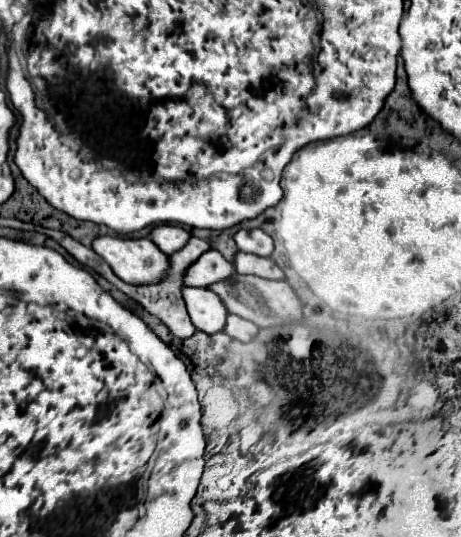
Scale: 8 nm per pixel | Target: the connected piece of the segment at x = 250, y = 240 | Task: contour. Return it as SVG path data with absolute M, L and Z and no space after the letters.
M240 228L234 234L234 240L236 240L238 250L250 252L250 254L256 254L256 256L270 256L272 250L274 250L272 238L264 230L260 230L260 228L254 228L254 230Z

